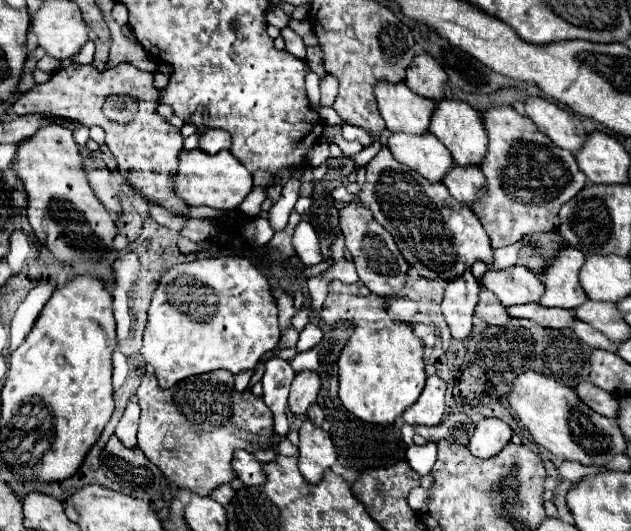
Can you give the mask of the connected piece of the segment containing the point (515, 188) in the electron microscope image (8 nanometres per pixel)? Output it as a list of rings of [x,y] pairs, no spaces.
[[[491,106],[483,112],[483,128],[489,136],[487,156],[479,166],[485,174],[481,198],[471,204],[481,220],[491,246],[515,244],[529,232],[551,232],[559,226],[559,208],[587,182],[571,152],[555,146],[535,124],[511,106]]]

